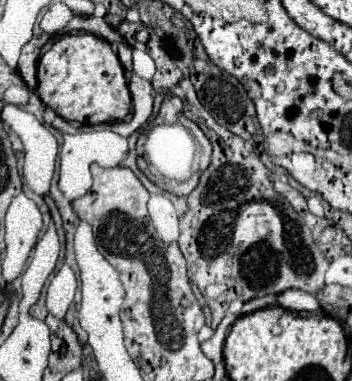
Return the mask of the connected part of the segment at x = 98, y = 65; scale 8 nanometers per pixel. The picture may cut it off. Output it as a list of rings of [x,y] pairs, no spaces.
[[[92,33],[60,37],[38,61],[38,97],[66,121],[80,125],[122,121],[132,109],[124,69],[110,43]]]

